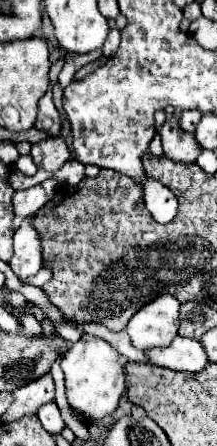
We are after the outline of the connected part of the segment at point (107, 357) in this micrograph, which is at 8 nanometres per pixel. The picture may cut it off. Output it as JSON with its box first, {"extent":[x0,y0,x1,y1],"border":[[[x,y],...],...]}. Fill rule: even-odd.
{"extent":[61,335,125,421],"border":[[[85,335],[81,341],[69,347],[61,359],[61,369],[65,373],[67,401],[73,411],[89,421],[101,421],[115,413],[119,399],[125,393],[125,367],[119,353],[107,341]]]}

